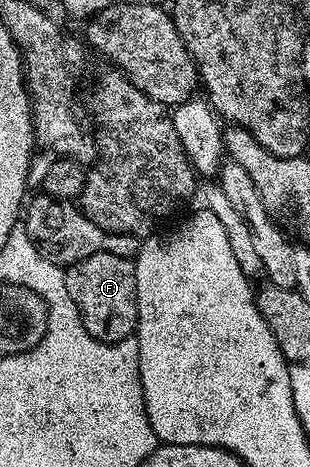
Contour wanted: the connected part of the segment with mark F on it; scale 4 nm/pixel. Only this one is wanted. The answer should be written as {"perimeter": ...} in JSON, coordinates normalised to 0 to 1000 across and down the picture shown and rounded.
{"perimeter":[[[316,540],[213,567],[210,621],[223,621],[223,638],[235,638],[235,655],[248,655],[261,690],[300,724],[332,737],[374,737],[439,717],[448,700],[442,587],[426,550]]]}

